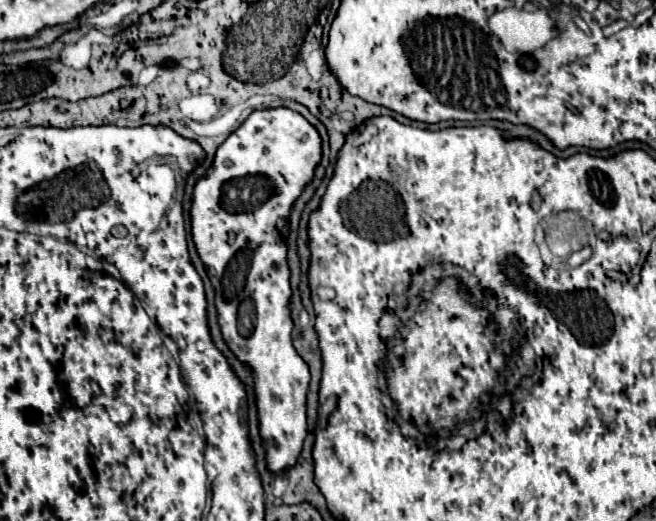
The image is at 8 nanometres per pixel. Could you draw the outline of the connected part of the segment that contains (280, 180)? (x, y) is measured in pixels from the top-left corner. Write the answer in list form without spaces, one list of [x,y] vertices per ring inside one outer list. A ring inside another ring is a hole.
[[[266,108],[252,112],[244,124],[234,130],[224,144],[218,148],[212,168],[194,188],[192,200],[192,234],[198,254],[206,268],[216,270],[216,280],[212,280],[216,290],[218,322],[228,342],[230,350],[248,364],[256,374],[256,398],[258,398],[258,418],[260,434],[266,446],[266,460],[272,472],[282,472],[294,466],[302,442],[308,434],[306,424],[306,396],[310,384],[308,364],[296,352],[292,344],[292,288],[290,288],[290,268],[286,262],[288,246],[282,236],[282,222],[288,226],[288,218],[294,202],[306,190],[314,178],[314,170],[322,160],[322,136],[320,132],[300,114],[290,108]],[[248,298],[256,308],[256,322],[248,336],[240,334],[238,328],[238,306],[240,300]]]

